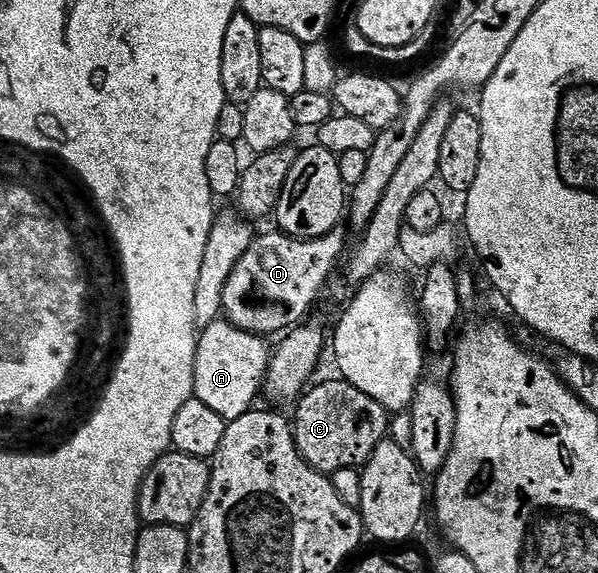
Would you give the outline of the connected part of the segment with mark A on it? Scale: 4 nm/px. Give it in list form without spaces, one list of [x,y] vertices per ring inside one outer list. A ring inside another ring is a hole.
[[[216,320],[202,327],[195,342],[195,397],[201,400],[201,404],[209,404],[209,408],[213,408],[213,412],[225,420],[234,420],[248,413],[256,405],[254,402],[259,394],[259,386],[261,390],[265,382],[269,346],[267,350],[263,342],[266,341],[262,337],[237,330],[226,320]]]

